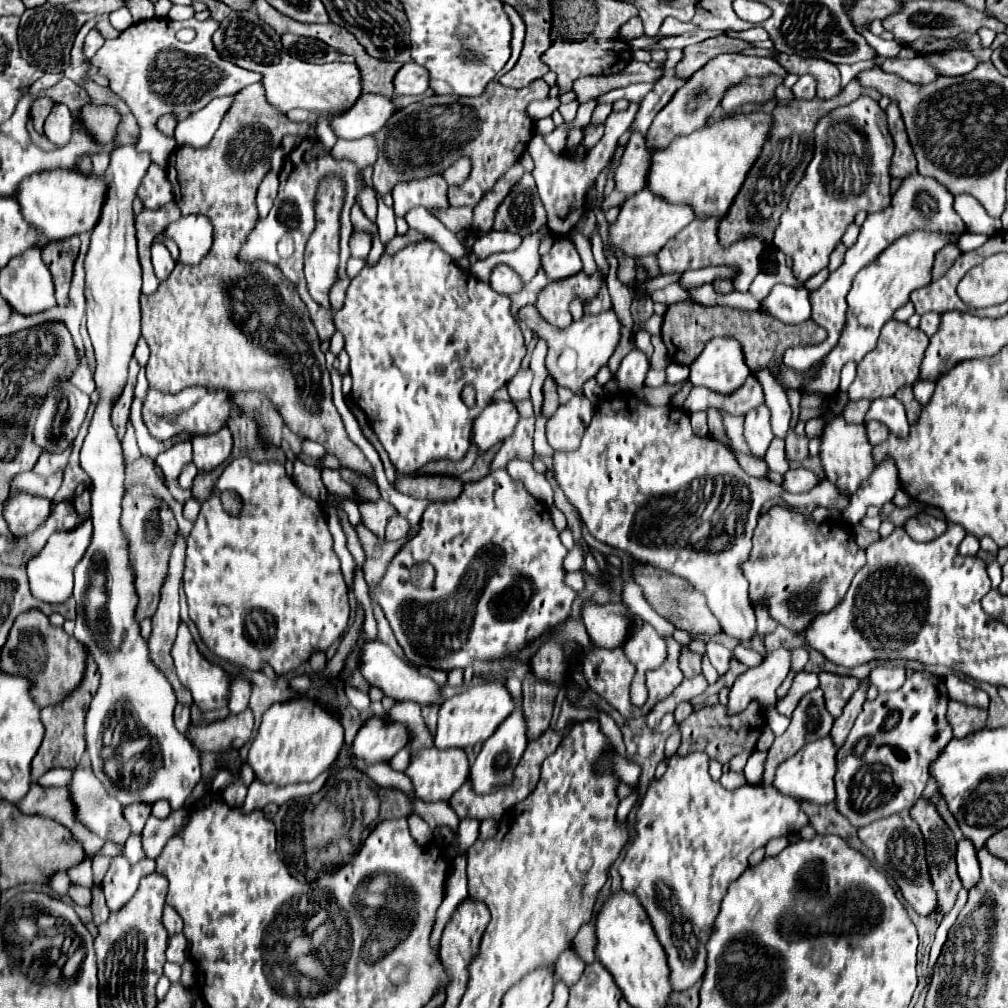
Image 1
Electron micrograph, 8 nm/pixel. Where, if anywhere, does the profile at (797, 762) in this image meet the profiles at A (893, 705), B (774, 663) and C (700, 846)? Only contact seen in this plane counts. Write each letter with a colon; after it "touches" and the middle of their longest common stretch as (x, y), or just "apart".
A: touches (834, 775)
B: apart
C: touches (785, 794)

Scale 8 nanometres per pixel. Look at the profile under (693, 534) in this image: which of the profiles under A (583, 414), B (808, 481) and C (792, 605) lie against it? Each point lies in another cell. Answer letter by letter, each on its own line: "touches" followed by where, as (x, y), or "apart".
A: touches (582, 435)
B: touches (798, 493)
C: touches (749, 556)

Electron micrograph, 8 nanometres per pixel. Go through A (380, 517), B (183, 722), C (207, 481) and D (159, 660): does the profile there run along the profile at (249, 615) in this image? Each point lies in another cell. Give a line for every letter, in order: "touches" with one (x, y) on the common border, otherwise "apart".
A: apart
B: apart
C: touches (214, 483)
D: touches (184, 559)

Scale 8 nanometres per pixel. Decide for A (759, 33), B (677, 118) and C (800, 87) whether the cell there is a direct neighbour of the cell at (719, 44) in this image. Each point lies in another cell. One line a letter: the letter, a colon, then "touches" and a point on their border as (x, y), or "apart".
A: touches (738, 38)
B: touches (709, 60)
C: apart

